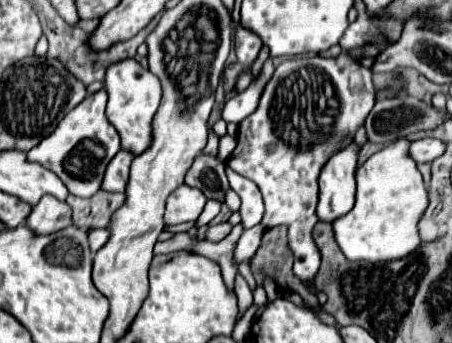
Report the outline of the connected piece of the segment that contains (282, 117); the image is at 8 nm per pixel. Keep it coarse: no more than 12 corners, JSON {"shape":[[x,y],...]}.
{"shape":[[342,52],[286,60],[228,158],[320,266],[320,170],[376,102]]}

